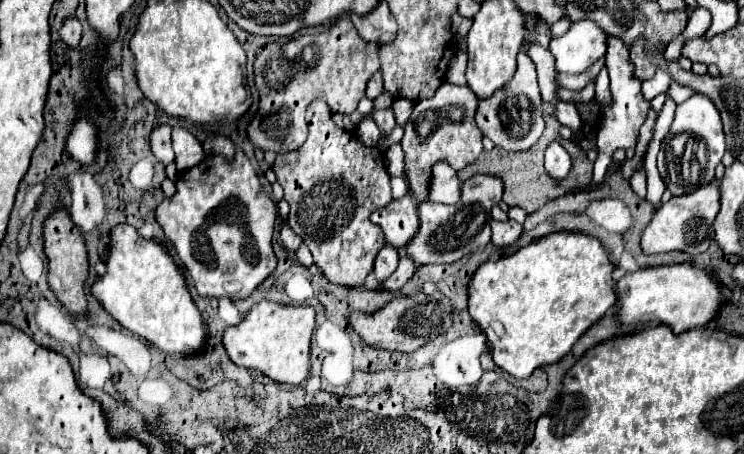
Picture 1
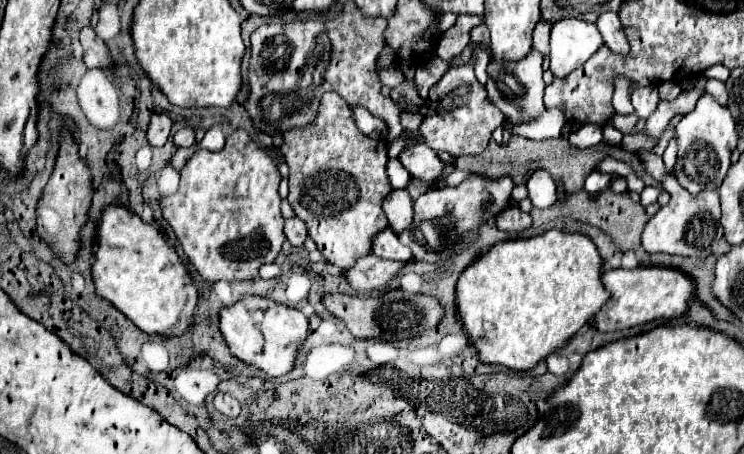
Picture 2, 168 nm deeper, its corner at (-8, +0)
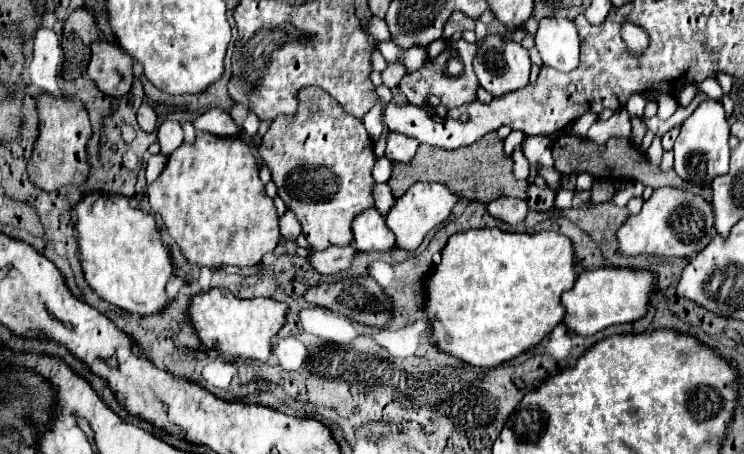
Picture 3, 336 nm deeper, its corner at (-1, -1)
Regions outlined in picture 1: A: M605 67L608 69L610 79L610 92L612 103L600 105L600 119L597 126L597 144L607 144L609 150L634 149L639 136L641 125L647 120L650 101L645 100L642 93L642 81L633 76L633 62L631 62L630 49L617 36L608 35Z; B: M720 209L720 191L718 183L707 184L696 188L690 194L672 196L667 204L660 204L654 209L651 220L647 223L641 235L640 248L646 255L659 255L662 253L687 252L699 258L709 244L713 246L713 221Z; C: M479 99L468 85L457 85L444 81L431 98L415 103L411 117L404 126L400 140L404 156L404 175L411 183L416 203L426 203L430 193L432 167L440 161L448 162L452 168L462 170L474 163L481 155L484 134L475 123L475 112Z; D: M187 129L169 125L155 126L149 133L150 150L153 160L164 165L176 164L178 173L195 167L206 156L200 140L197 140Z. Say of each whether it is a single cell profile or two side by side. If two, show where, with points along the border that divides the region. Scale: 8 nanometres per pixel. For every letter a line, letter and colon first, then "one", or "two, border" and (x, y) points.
A: one
B: one
C: one
D: two, border (172, 128), (170, 142), (174, 161)

